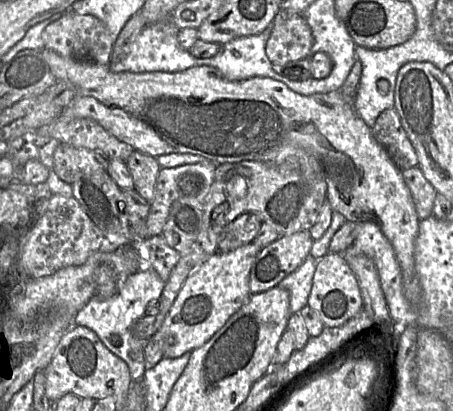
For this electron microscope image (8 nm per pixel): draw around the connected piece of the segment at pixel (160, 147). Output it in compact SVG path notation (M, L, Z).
M48 48L41 52L58 81L68 81L77 87L76 96L63 108L60 120L92 119L135 150L155 158L167 154L192 154L220 165L254 161L297 167L302 173L318 174L326 182L326 201L333 211L342 214L349 222L373 222L380 227L391 243L401 268L405 298L411 306L422 306L424 291L414 256L420 219L402 170L395 165L385 148L373 136L372 129L355 110L355 96L362 74L359 60L355 61L339 89L304 96L293 92L286 84L267 77L231 81L210 66L196 66L174 73L116 73L110 70L109 65L64 57Z

